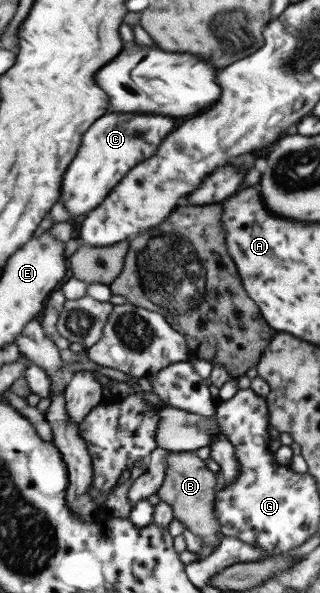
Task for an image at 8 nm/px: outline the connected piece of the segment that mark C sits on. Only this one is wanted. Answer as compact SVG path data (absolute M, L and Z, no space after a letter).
M116 112L106 114L102 120L86 132L86 140L82 142L82 152L78 152L78 160L66 172L66 182L63 182L61 199L65 200L71 219L86 216L100 204L104 203L114 187L129 175L140 162L152 158L164 138L175 130L176 120L168 116L152 116L152 114L130 114Z

